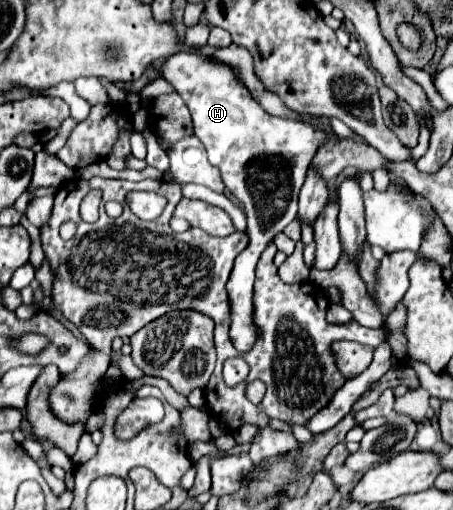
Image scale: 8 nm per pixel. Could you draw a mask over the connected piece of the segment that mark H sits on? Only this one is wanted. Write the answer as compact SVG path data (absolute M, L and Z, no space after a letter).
M180 52L170 56L162 68L160 76L170 82L192 114L194 134L208 150L208 160L222 172L224 186L244 204L248 216L248 248L236 258L234 270L226 284L232 322L230 340L238 352L250 350L256 336L254 326L254 268L256 262L272 238L282 232L298 216L298 192L304 184L310 158L324 142L324 134L308 124L278 118L262 110L258 102L250 96L244 84L240 84L228 66L218 66L208 60L208 56L198 56L190 52Z

